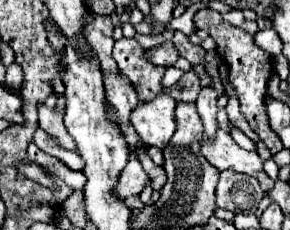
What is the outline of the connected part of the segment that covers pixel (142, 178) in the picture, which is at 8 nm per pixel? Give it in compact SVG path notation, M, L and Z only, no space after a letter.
M129 160L117 178L117 184L113 188L113 196L117 200L125 200L131 194L141 194L143 186L147 182L149 182L149 176L145 174L139 160Z

